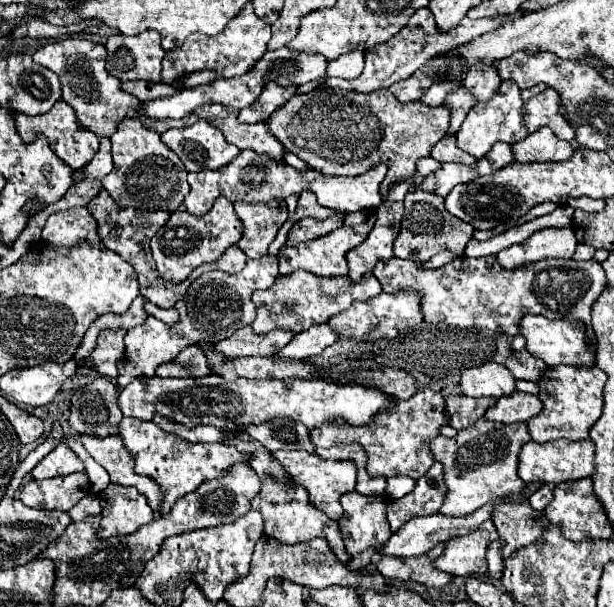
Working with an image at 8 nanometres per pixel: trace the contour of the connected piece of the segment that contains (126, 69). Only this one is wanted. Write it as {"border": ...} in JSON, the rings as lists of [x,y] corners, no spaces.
{"border":[[[144,31],[134,37],[116,33],[108,37],[106,51],[106,71],[116,79],[160,81],[162,59],[166,51],[160,47],[158,31]]]}

